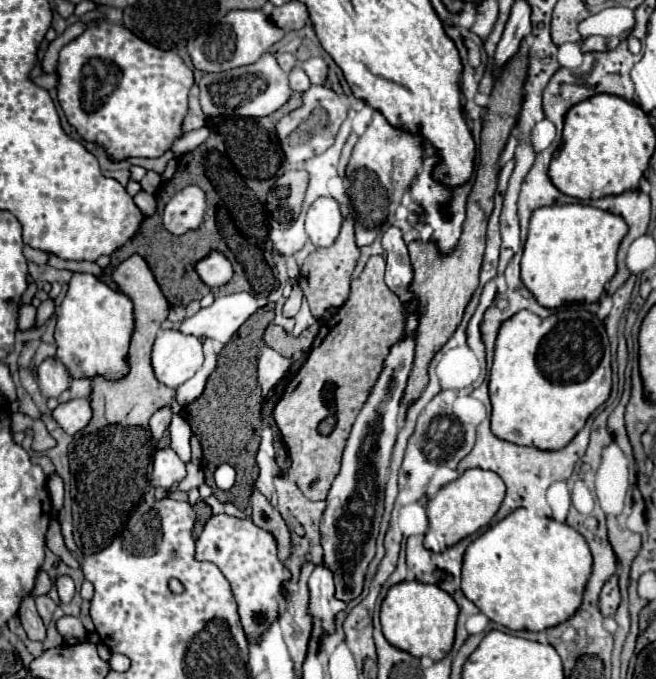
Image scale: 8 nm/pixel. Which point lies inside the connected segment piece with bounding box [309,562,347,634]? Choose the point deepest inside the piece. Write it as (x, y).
(323, 606)

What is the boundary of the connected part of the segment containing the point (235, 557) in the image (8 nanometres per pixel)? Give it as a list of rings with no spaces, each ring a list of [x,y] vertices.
[[[219,514],[205,524],[205,530],[197,540],[197,560],[213,562],[229,580],[247,638],[249,642],[255,642],[261,630],[277,620],[277,594],[285,592],[285,580],[291,576],[277,558],[275,538],[259,526],[253,526],[249,520]]]

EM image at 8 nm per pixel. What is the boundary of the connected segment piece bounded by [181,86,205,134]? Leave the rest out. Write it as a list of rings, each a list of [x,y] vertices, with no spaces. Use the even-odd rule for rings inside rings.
[[[193,86],[189,90],[189,112],[187,112],[187,116],[185,116],[183,124],[181,124],[181,132],[187,134],[191,130],[201,128],[203,124],[205,124],[205,114],[203,114],[203,110],[199,106],[199,86]]]

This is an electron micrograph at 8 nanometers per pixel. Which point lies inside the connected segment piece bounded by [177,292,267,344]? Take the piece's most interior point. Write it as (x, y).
(219, 322)

